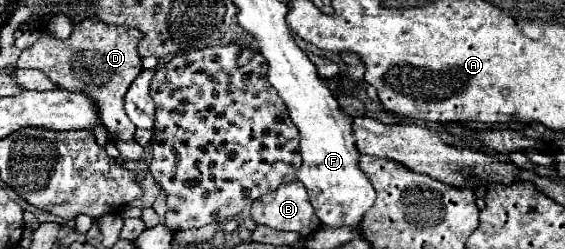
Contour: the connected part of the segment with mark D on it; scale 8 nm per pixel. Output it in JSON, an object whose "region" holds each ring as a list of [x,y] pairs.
{"region":[[[96,17],[84,19],[78,25],[74,25],[74,31],[68,39],[60,41],[54,39],[48,33],[42,33],[40,39],[24,49],[18,57],[16,67],[18,69],[38,69],[46,73],[46,77],[58,85],[58,89],[66,91],[80,91],[88,95],[94,105],[98,107],[98,115],[108,129],[108,133],[114,137],[114,143],[120,151],[120,155],[126,161],[136,161],[142,155],[142,147],[134,141],[136,127],[132,121],[128,121],[128,115],[124,113],[122,99],[124,93],[128,91],[128,85],[138,77],[142,71],[142,59],[136,51],[138,41],[142,31],[134,27],[124,27],[124,25],[112,25],[104,23]]]}

